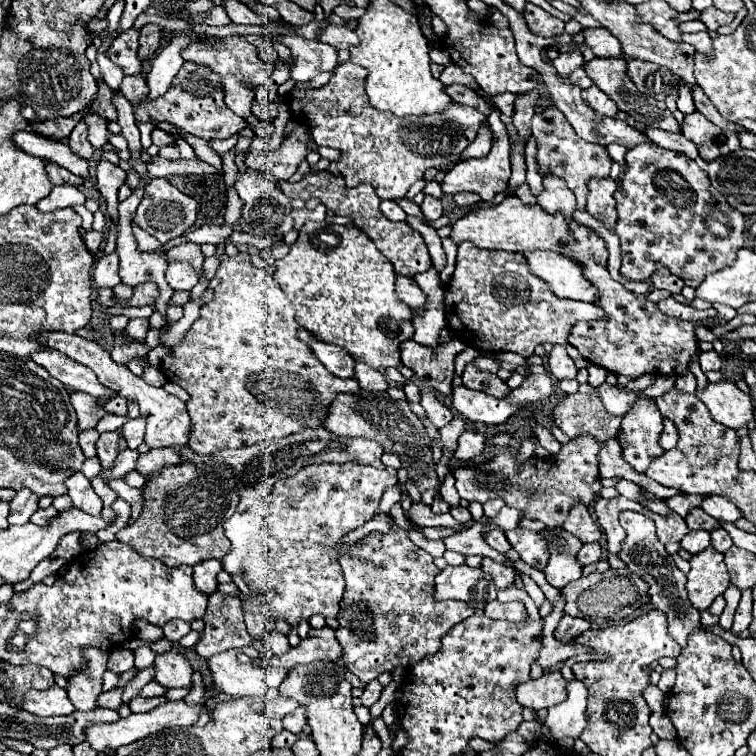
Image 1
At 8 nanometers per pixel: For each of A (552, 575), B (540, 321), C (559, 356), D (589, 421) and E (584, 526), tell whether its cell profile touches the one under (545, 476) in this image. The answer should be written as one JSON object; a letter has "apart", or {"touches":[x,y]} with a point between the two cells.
{"A":{"touches":[554,527]},"B":"apart","C":"apart","D":{"touches":[591,435]},"E":{"touches":[570,509]}}

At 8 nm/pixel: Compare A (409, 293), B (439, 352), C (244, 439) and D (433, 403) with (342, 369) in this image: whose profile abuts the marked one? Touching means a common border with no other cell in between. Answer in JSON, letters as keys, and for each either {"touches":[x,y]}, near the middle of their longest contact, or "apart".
{"A":"apart","B":"apart","C":{"touches":[319,359]},"D":"apart"}

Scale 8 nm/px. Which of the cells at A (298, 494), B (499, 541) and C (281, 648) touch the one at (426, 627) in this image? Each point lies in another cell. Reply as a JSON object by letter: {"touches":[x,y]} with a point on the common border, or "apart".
{"A":{"touches":[342,596]},"B":"apart","C":"apart"}

